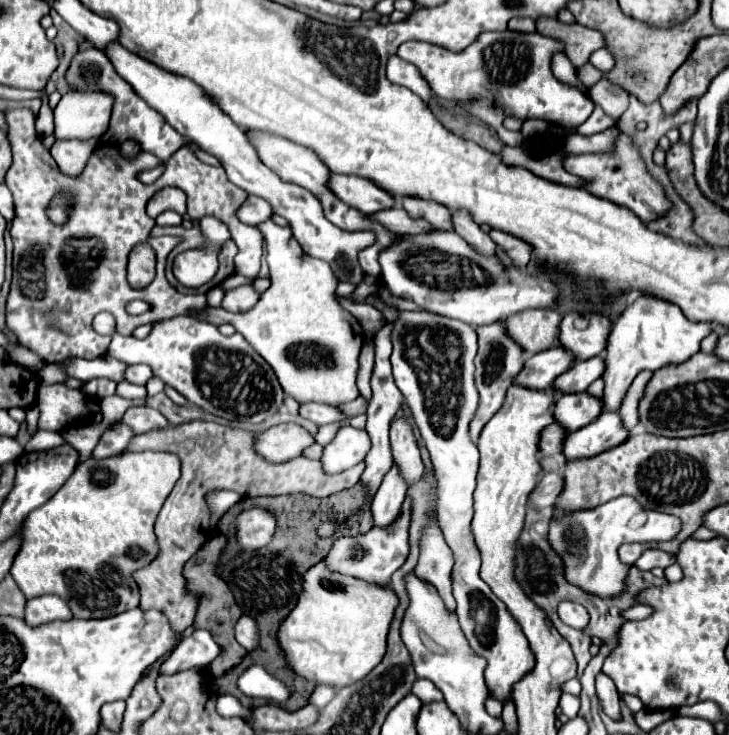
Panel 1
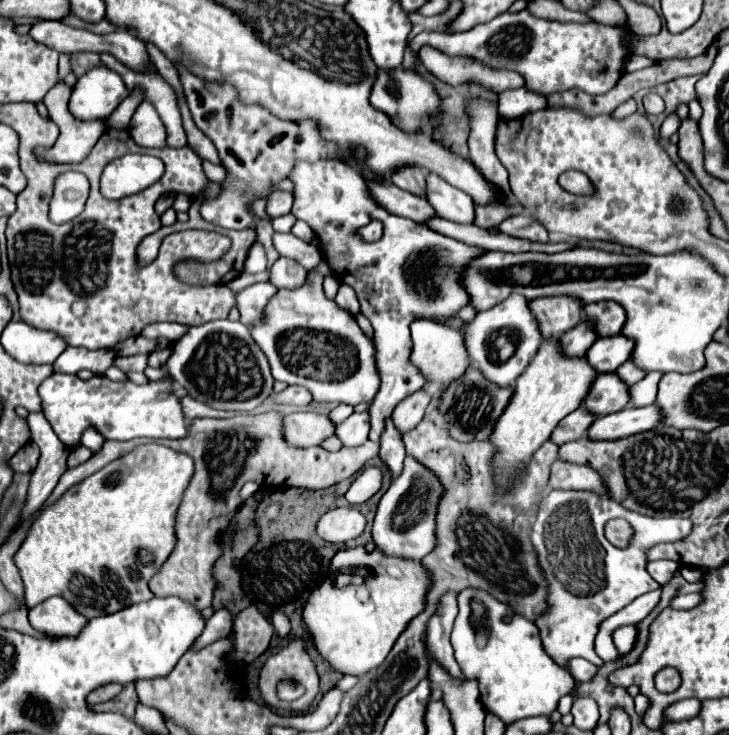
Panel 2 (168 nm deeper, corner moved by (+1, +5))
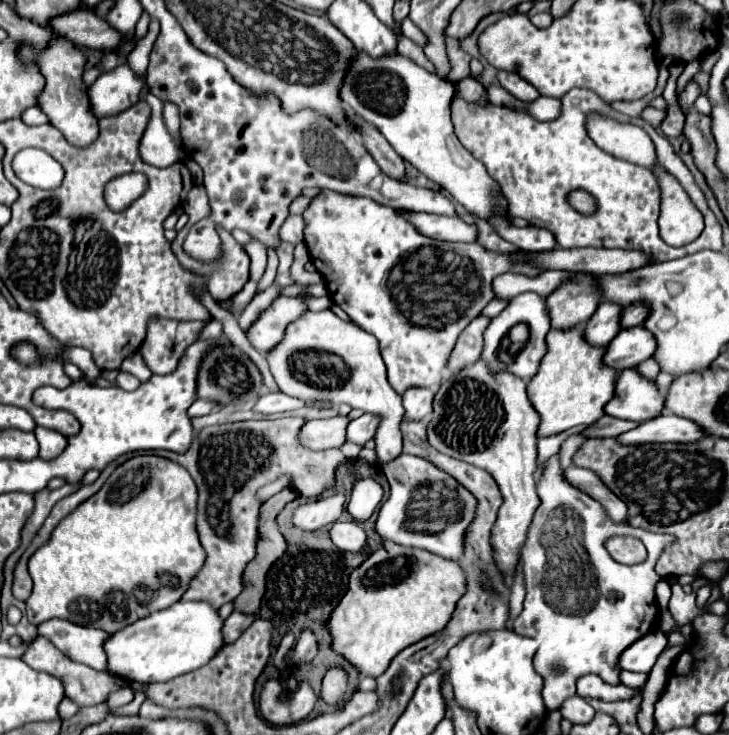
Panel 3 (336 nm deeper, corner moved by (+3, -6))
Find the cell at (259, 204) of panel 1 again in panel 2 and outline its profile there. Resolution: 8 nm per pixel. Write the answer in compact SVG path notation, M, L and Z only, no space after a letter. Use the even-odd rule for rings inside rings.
M272 191L266 197L266 213L268 217L280 217L284 213L290 213L292 209L292 193L286 191Z

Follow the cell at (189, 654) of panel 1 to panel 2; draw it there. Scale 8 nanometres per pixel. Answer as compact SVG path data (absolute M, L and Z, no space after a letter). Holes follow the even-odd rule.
M220 609L216 611L210 619L206 619L206 625L204 625L204 631L202 635L194 641L192 649L202 649L218 639L224 639L230 635L230 629L232 629L232 615L226 611L226 609Z

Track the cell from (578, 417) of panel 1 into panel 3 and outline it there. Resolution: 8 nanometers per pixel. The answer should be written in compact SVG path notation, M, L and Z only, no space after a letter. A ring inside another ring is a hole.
M628 368L620 372L616 382L616 394L604 410L606 414L622 420L646 422L662 414L664 396L660 394L654 380L646 380L644 376L638 376L634 368Z

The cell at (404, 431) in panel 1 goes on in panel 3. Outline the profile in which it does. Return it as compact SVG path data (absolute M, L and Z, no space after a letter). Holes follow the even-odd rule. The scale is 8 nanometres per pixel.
M408 388L406 394L402 394L404 410L408 420L422 420L432 412L432 398L434 392L430 388Z

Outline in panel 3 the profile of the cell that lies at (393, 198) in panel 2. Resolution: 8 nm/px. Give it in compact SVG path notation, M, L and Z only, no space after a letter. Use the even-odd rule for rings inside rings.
M402 214L408 222L412 222L418 232L430 236L434 240L448 242L476 242L478 228L476 224L466 224L458 216L438 216L438 214Z

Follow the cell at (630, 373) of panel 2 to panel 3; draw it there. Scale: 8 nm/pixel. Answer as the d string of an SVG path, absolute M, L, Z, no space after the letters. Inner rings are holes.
M654 358L644 360L642 364L638 364L638 370L640 370L640 374L642 374L642 376L646 376L646 378L650 378L650 380L654 380L654 378L658 376L658 372L660 372L658 362L656 362Z

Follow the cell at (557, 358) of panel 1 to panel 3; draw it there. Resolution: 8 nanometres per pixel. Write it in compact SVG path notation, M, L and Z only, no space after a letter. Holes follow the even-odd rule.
M602 302L586 324L586 340L594 346L606 346L622 330L618 328L620 314L622 314L620 304Z

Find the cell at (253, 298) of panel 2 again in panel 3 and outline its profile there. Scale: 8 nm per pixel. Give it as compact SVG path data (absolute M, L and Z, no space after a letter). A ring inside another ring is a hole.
M288 296L278 298L268 310L262 312L262 316L248 330L246 336L250 344L262 356L266 356L266 352L270 352L270 348L278 346L278 342L282 340L286 326L294 322L298 316L302 316L302 312L308 312L308 306L302 298L288 298Z

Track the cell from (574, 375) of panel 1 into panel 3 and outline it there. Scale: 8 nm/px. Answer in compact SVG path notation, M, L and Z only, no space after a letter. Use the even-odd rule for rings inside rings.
M644 326L636 328L624 328L606 348L604 362L616 370L634 368L642 360L648 360L654 356L654 338L650 332L646 332Z

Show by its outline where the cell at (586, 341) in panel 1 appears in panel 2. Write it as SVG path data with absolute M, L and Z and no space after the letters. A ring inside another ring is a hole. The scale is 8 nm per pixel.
M614 301L588 303L582 309L584 309L584 319L592 321L592 327L596 329L598 337L614 337L614 335L618 335L624 321L626 321L624 309Z

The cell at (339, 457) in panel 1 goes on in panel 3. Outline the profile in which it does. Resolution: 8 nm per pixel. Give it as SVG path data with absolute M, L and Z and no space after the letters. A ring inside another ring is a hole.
M362 414L360 418L352 420L348 424L348 440L356 444L366 444L374 438L374 432L378 428L378 416L374 414Z

